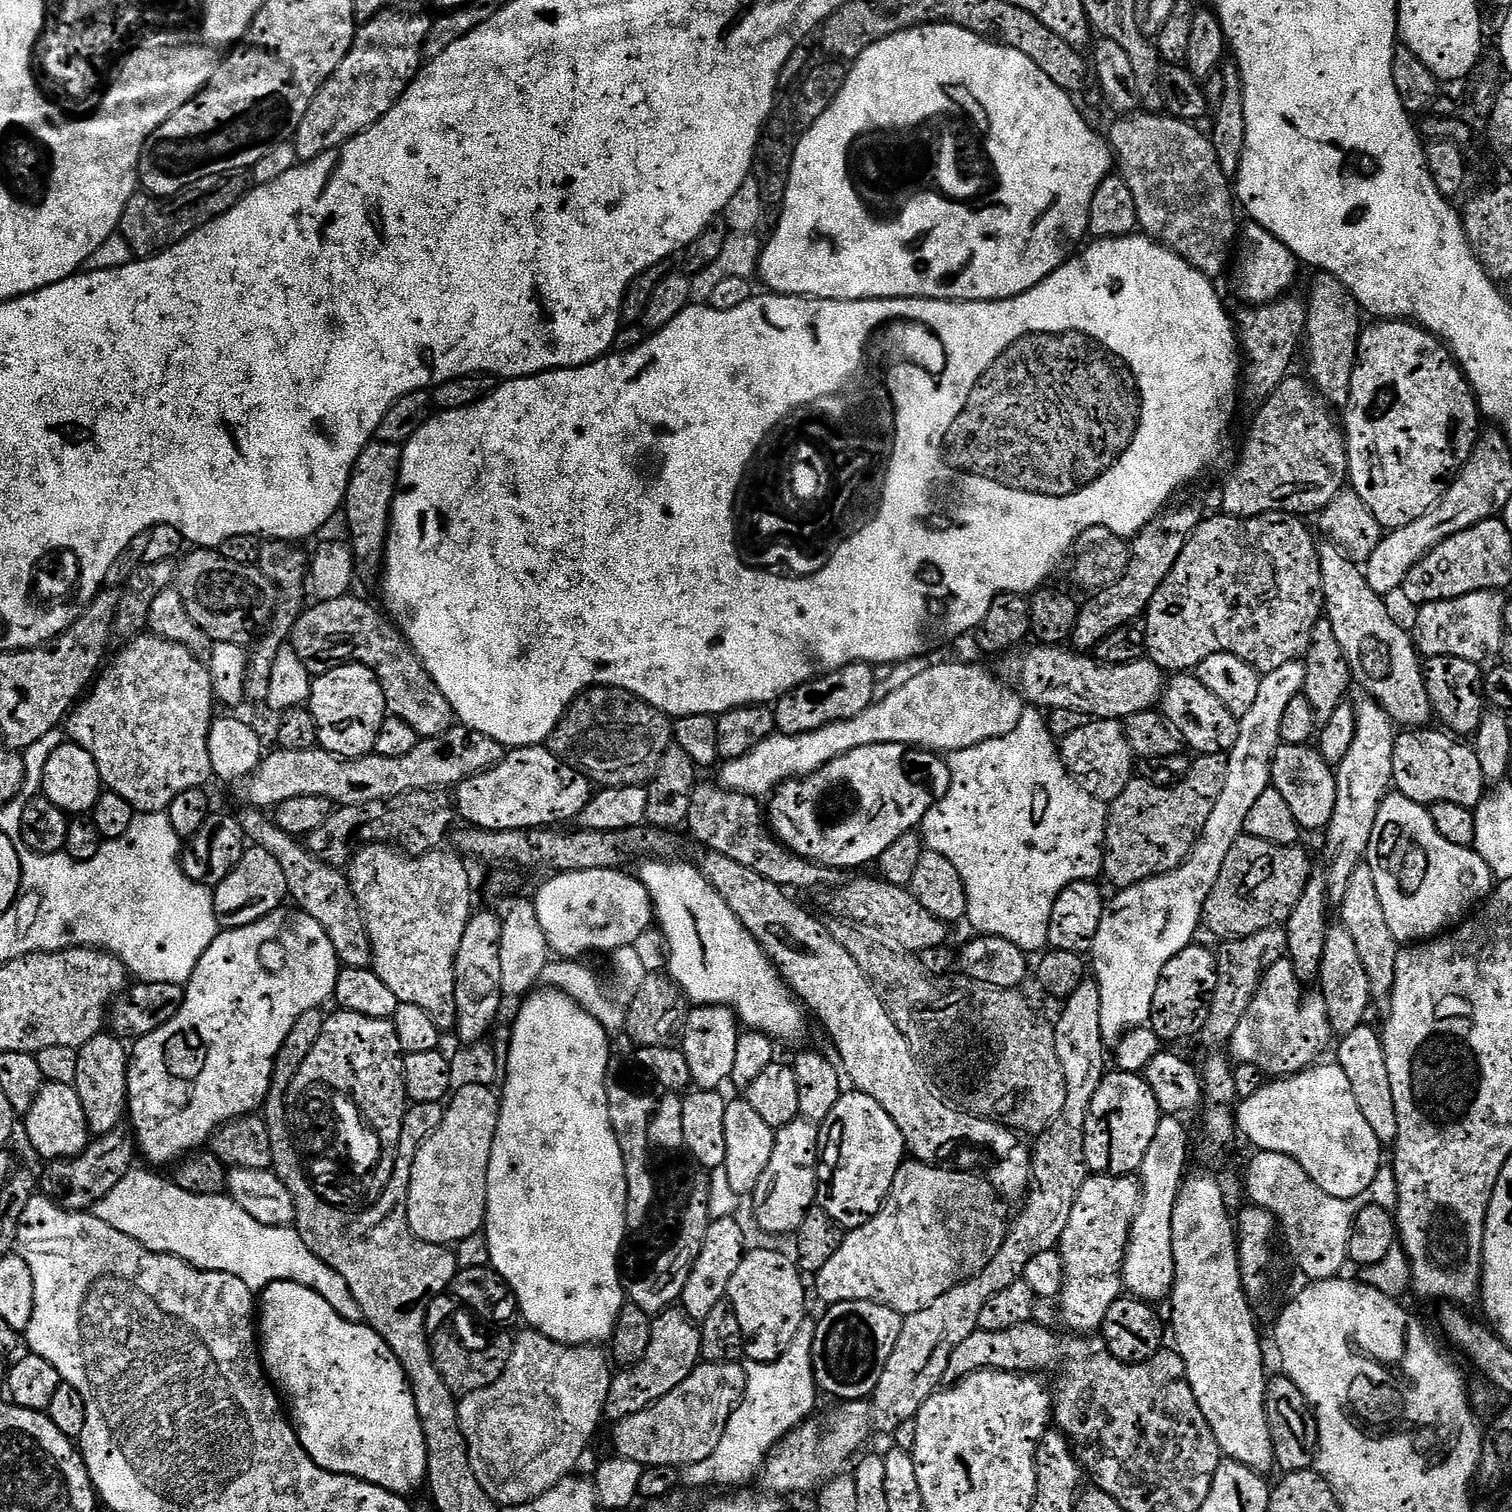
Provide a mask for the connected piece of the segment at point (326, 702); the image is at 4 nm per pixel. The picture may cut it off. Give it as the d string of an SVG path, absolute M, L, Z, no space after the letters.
M340 664L312 681L310 711L318 733L319 747L345 760L358 760L375 753L376 743L389 715L380 679L361 664Z

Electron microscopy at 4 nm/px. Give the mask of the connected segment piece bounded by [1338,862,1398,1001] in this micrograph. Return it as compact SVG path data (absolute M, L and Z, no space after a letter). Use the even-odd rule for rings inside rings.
M1361 862L1354 870L1346 888L1344 901L1338 909L1338 916L1353 934L1362 964L1369 975L1371 995L1375 999L1387 1001L1396 978L1398 941L1390 934L1386 914L1382 914L1382 902L1378 902L1378 886L1374 886L1371 863Z

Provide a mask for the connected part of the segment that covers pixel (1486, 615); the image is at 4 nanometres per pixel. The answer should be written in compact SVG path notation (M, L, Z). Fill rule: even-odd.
M1500 590L1475 592L1453 600L1423 605L1416 616L1414 643L1424 658L1453 656L1483 665L1491 656L1499 657L1504 646L1505 593Z

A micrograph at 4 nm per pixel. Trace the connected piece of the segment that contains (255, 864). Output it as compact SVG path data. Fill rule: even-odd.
M252 846L245 851L236 869L222 883L215 885L216 918L225 929L245 928L271 912L281 911L285 907L284 899L287 901L289 896L286 874L278 859L266 850Z

